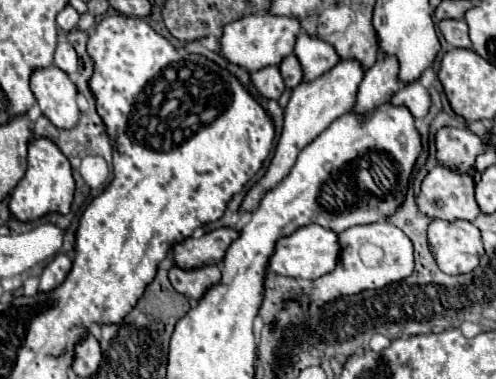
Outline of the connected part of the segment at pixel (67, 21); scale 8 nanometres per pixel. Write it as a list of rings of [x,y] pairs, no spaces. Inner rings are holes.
[[[64,7],[60,13],[58,13],[58,25],[64,29],[64,31],[72,31],[76,25],[78,25],[78,11],[74,7]]]

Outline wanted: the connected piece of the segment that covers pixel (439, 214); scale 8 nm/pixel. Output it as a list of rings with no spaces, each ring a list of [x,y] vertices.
[[[436,165],[428,171],[428,175],[420,183],[420,193],[416,195],[418,211],[430,219],[444,219],[444,221],[474,221],[480,213],[476,201],[474,201],[474,183],[470,175],[462,175],[456,171],[450,171],[442,165]]]

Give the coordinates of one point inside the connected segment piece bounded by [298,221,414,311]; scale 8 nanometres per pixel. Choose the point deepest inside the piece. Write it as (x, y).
(353, 274)

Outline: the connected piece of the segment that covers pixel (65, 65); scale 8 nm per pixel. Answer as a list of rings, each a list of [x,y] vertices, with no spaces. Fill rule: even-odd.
[[[60,41],[54,53],[54,65],[60,67],[64,73],[74,73],[78,69],[78,55],[68,41]]]

